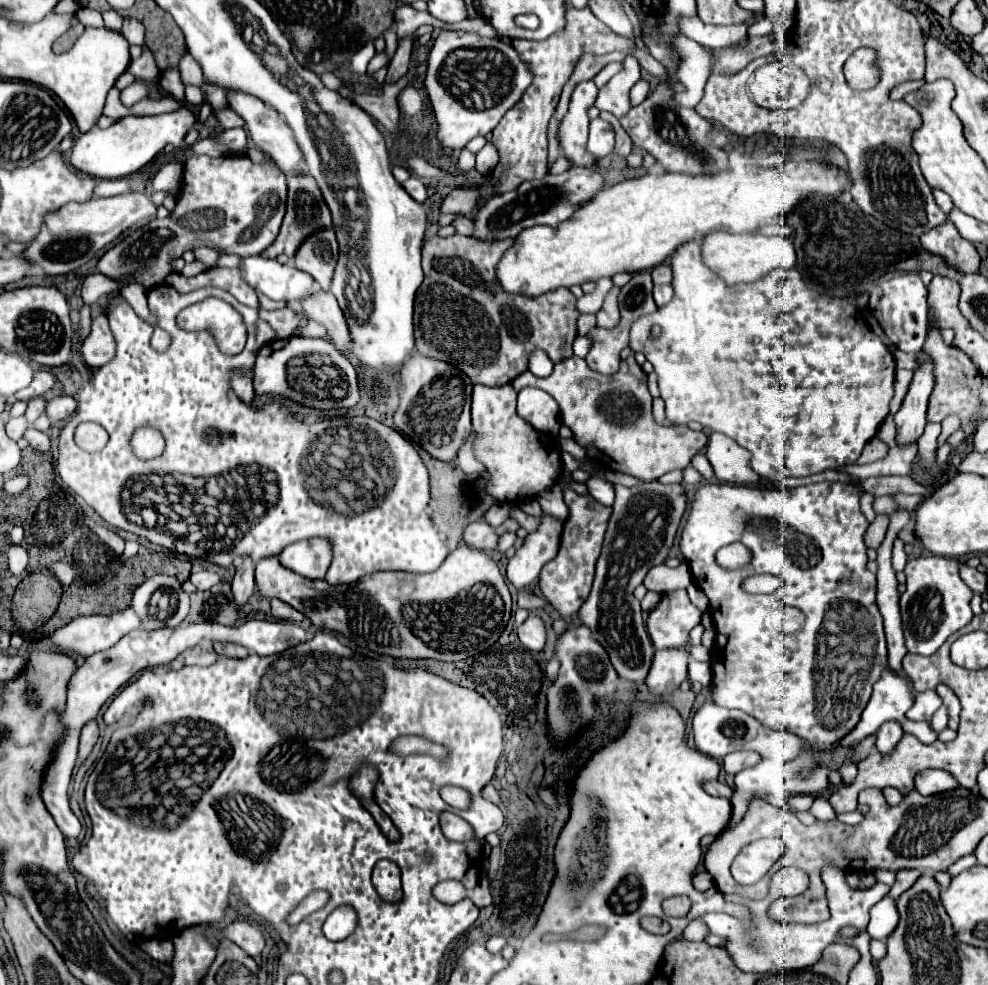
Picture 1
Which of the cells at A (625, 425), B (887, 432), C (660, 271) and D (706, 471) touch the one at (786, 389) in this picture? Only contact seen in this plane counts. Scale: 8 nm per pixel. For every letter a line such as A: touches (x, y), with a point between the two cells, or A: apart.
A: touches (679, 425)
B: touches (880, 424)
C: touches (671, 271)
D: apart

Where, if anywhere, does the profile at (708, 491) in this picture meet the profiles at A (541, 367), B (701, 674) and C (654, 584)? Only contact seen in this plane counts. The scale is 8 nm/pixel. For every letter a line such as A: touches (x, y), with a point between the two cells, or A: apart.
A: apart
B: touches (711, 675)
C: touches (690, 571)

